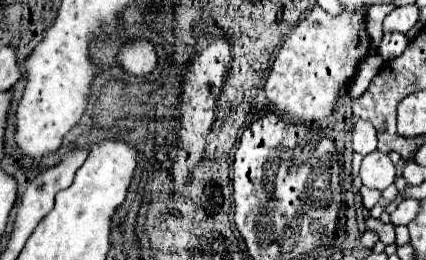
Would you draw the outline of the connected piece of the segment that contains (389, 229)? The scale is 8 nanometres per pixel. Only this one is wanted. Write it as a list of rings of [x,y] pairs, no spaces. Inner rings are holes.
[[[367,218],[367,228],[369,230],[373,230],[377,236],[379,236],[379,240],[383,242],[383,244],[393,244],[395,242],[395,226],[391,224],[391,222],[381,222],[381,220],[375,220],[375,218]]]

